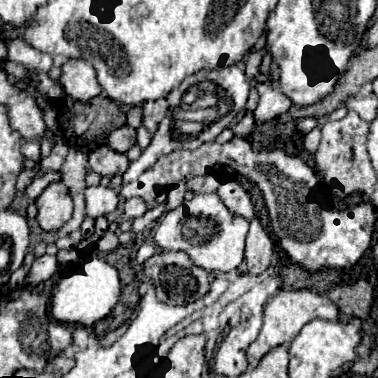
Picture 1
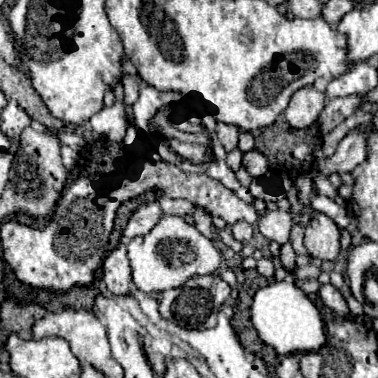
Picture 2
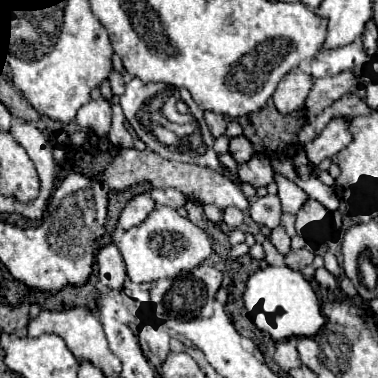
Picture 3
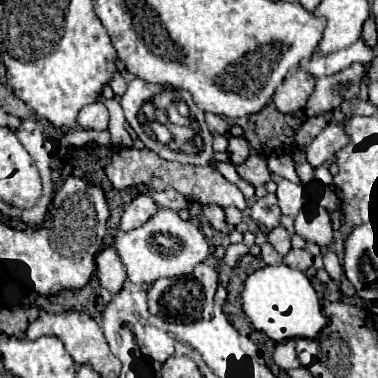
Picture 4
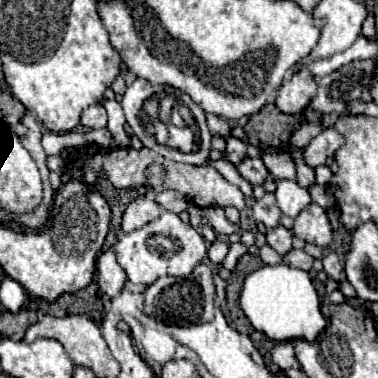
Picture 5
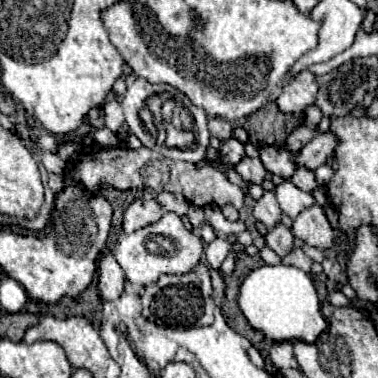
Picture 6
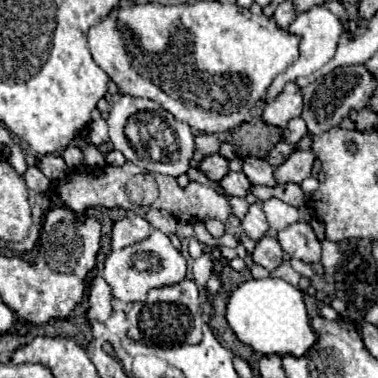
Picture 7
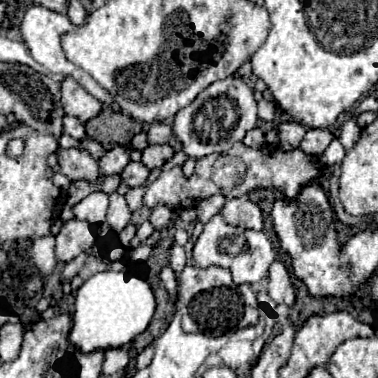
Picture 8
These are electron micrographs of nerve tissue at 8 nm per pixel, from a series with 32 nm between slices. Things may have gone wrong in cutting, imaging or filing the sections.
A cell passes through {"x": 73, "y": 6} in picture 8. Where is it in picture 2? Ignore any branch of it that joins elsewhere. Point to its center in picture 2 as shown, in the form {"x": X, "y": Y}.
{"x": 332, "y": 12}

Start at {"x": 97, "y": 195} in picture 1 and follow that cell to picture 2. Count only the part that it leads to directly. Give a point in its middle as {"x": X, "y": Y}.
{"x": 276, "y": 226}

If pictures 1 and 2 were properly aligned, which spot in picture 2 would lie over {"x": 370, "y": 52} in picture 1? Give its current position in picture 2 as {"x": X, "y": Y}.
{"x": 14, "y": 66}

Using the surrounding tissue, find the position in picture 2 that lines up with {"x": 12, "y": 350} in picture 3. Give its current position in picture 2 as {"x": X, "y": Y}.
{"x": 15, "y": 353}

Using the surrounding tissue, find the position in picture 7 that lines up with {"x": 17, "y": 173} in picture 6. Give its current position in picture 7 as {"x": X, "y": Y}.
{"x": 3, "y": 193}

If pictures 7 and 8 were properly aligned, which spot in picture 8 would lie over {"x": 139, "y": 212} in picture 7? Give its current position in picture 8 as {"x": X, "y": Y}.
{"x": 233, "y": 195}

